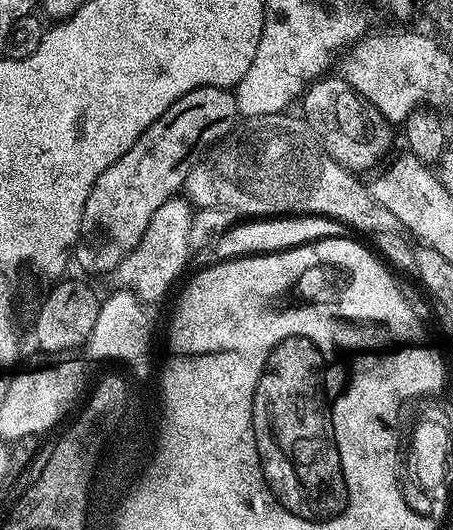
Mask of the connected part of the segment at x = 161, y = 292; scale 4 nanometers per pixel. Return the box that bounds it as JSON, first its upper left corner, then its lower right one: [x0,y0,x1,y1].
[116,197,195,303]

